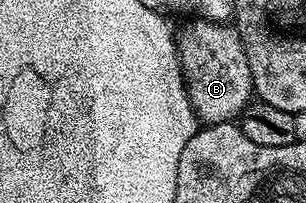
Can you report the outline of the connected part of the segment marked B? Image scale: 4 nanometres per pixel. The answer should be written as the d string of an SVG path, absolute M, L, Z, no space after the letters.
M202 19L190 23L192 25L178 30L177 44L182 64L189 74L187 91L191 95L191 106L195 109L196 118L204 126L234 122L246 110L253 97L243 38L227 23Z

